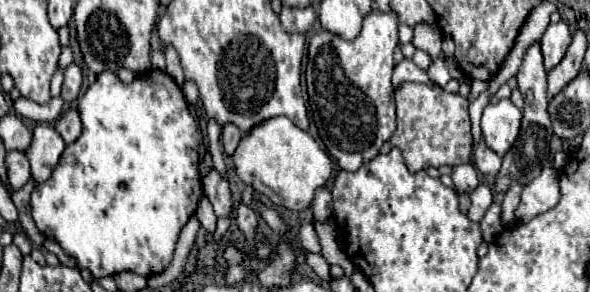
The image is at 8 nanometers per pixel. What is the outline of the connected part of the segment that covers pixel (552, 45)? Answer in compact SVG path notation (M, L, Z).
M560 20L546 28L546 32L540 38L540 48L542 48L542 56L544 56L544 68L548 72L564 58L564 52L568 48L570 40L572 40L572 34L570 34L570 28L566 22Z

